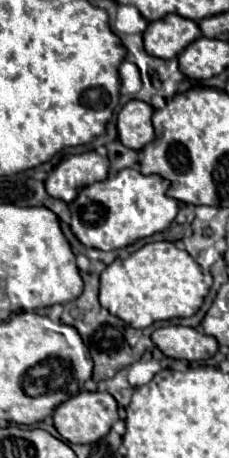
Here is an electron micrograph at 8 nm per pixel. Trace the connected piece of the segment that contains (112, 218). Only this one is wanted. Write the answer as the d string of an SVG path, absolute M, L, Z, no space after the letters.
M122 169L116 175L84 187L70 203L70 229L86 247L114 251L138 239L164 231L178 213L178 201L166 195L168 181L156 175L142 175L136 169Z

